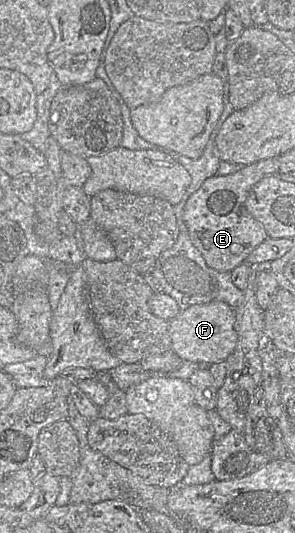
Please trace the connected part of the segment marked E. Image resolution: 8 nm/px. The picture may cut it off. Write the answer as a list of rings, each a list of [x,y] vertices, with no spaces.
[[[279,157],[260,160],[234,173],[207,178],[189,197],[183,210],[183,221],[193,245],[203,255],[209,267],[231,272],[245,263],[249,254],[268,238],[263,225],[248,212],[245,201],[257,182],[266,176],[279,174],[278,171]]]

